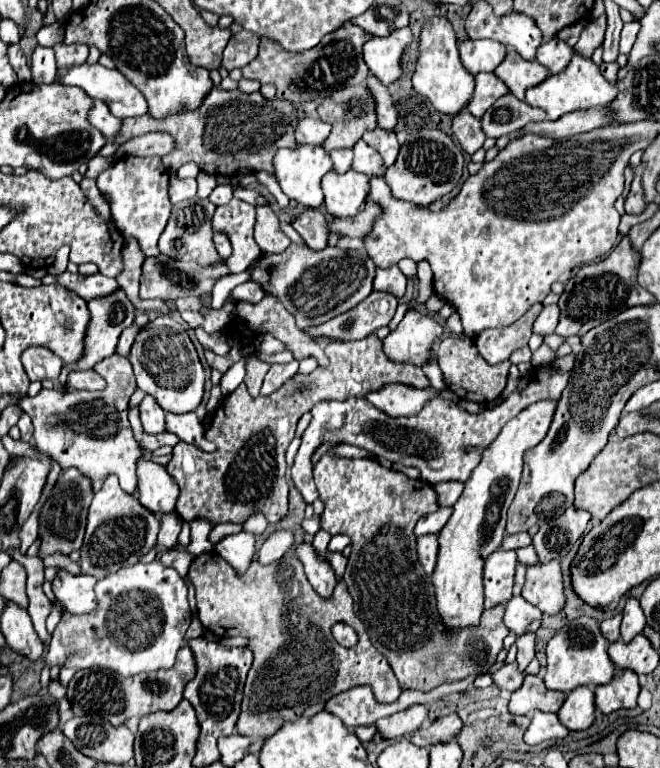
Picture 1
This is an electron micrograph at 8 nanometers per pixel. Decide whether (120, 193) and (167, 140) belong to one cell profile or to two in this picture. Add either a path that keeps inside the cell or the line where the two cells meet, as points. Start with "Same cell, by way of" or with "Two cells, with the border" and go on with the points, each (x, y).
Two cells, with the border (116, 160), (119, 160), (124, 156), (157, 156), (161, 158)

